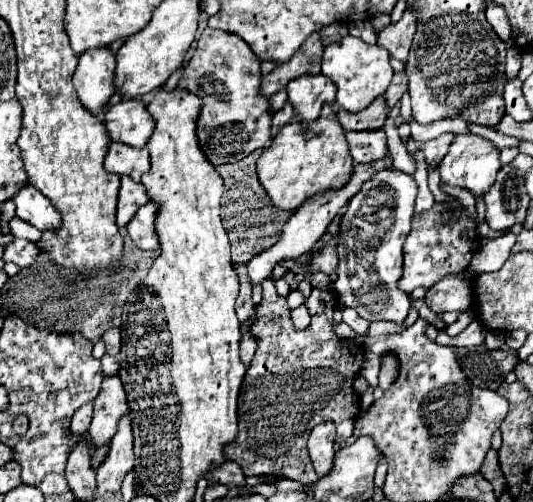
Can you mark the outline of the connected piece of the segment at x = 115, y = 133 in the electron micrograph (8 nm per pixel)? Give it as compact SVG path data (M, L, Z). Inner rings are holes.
M140 99L120 101L104 115L104 123L112 141L126 143L130 147L144 147L154 131L154 121Z

